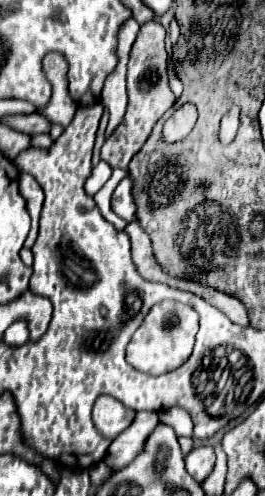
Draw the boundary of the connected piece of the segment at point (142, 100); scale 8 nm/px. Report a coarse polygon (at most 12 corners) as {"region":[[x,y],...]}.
{"region":[[147,22],[133,44],[129,104],[101,148],[127,170],[173,104],[165,28]]}

